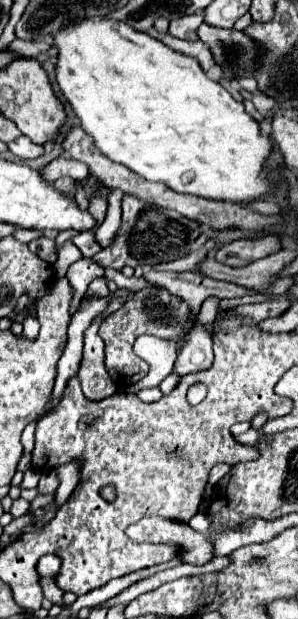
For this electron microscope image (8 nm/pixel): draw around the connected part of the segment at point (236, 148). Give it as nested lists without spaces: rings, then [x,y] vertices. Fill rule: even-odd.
[[[86,17],[86,19],[70,19],[66,23],[66,27],[62,27],[60,31],[56,31],[54,35],[54,43],[52,47],[58,51],[56,55],[56,83],[64,95],[64,99],[70,103],[72,111],[76,113],[76,117],[80,119],[80,127],[84,129],[86,135],[92,137],[94,145],[112,161],[122,163],[124,167],[132,169],[134,173],[150,179],[150,181],[160,181],[170,185],[174,191],[178,193],[190,193],[190,195],[200,195],[206,199],[222,199],[222,201],[230,201],[230,203],[244,203],[244,201],[252,201],[252,199],[260,199],[262,195],[266,195],[270,191],[270,183],[268,179],[262,175],[264,169],[264,161],[270,153],[270,137],[262,137],[260,135],[260,127],[258,123],[244,111],[242,103],[236,103],[230,93],[216,81],[208,79],[206,73],[202,71],[200,63],[196,57],[190,55],[182,55],[174,49],[170,49],[168,45],[164,45],[162,41],[150,37],[148,33],[130,29],[128,23],[116,21],[116,19],[108,19],[108,17]]]

